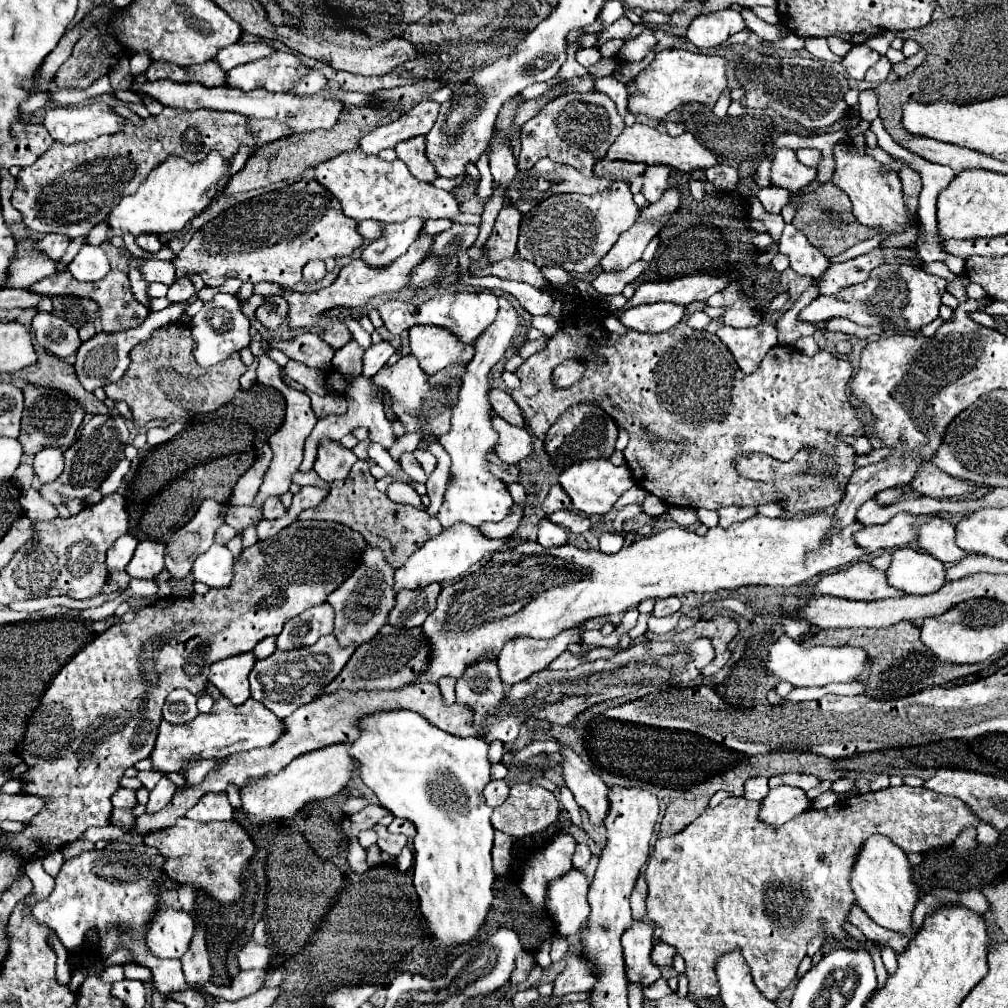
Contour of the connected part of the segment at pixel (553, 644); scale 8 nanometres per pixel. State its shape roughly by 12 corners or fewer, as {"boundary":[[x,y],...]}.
{"boundary":[[581,627],[547,641],[509,641],[499,655],[501,681],[515,685],[543,671]]}

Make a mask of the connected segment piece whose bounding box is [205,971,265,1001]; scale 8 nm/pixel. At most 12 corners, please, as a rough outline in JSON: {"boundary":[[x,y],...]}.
{"boundary":[[239,971],[233,985],[207,983],[205,991],[225,1001],[255,993],[265,971]]}

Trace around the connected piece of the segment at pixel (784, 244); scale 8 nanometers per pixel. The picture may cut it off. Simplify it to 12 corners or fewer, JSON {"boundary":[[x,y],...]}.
{"boundary":[[785,225],[779,251],[789,257],[793,271],[814,279],[831,265]]}

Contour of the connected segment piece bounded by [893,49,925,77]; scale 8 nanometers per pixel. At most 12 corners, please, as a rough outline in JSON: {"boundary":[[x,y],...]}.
{"boundary":[[925,49],[893,65],[899,77],[911,73],[925,61]]}

